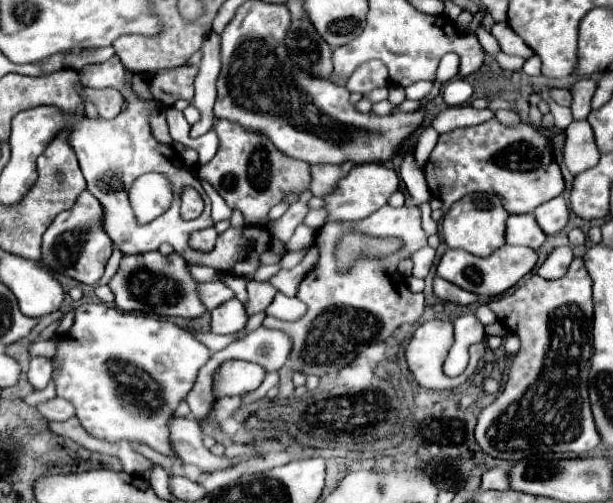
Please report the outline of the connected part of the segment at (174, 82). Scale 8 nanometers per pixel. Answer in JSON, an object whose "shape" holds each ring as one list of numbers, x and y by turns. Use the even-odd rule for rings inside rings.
{"shape":[[181,65,181,67,175,67,175,69,163,71,159,77,155,75,153,81,151,81,151,93,153,93,153,99,157,101,157,105,171,107,177,97,191,101,193,99,193,79,195,79,195,75,197,75,197,65]]}

